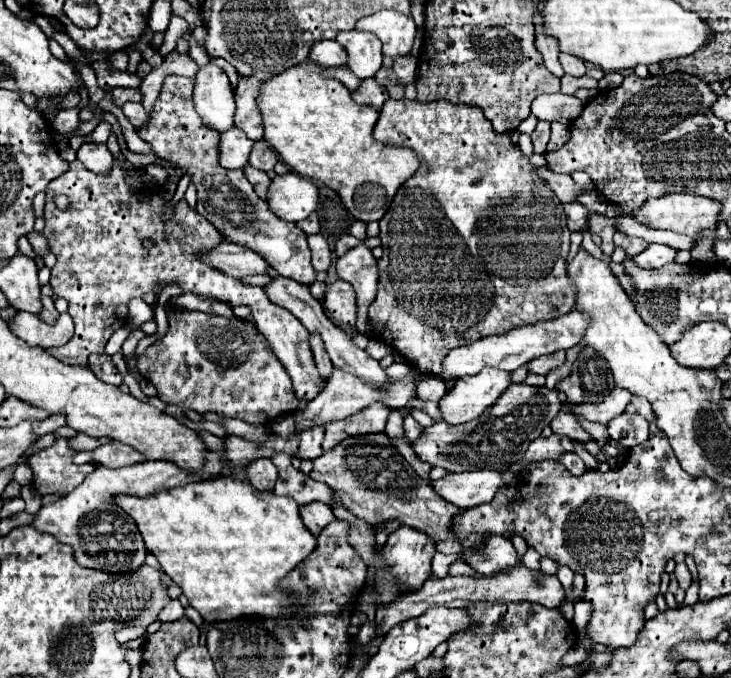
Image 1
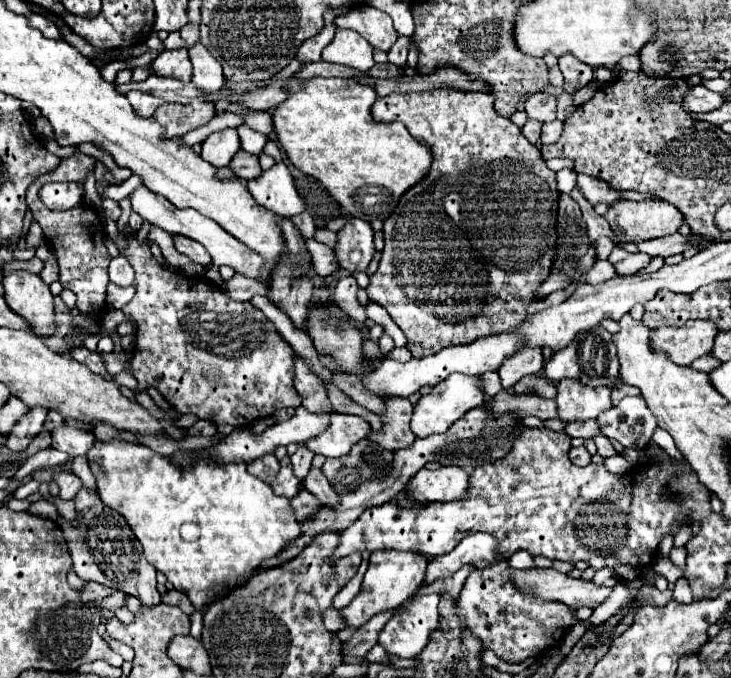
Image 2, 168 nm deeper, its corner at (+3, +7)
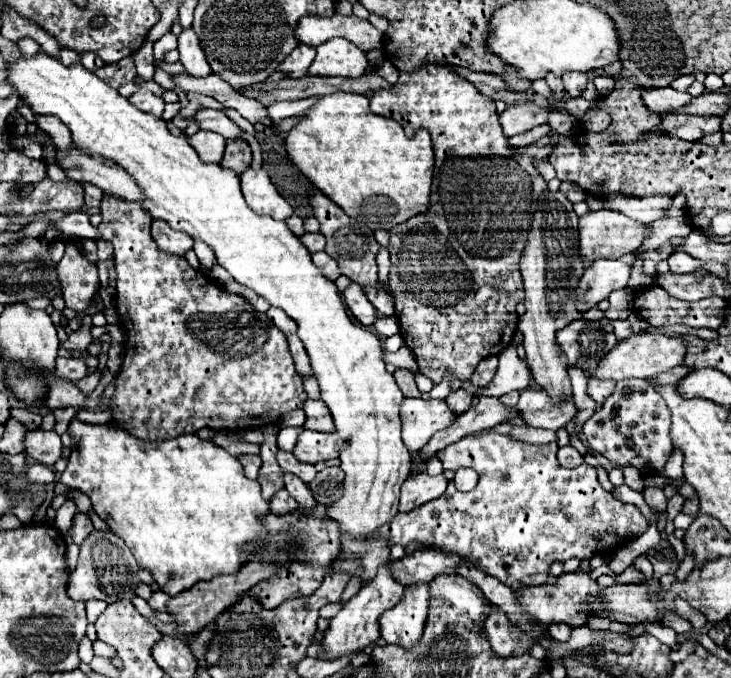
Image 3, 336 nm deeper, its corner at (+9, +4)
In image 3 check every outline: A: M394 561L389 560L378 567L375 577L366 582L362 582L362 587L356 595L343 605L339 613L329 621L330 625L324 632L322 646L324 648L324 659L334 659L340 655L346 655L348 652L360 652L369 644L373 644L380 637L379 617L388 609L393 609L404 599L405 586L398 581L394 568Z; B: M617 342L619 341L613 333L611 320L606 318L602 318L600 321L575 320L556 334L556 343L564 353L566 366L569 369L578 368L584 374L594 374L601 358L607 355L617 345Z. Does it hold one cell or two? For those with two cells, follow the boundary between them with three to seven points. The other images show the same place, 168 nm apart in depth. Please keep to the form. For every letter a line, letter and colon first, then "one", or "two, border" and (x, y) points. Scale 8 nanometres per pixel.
A: one
B: one

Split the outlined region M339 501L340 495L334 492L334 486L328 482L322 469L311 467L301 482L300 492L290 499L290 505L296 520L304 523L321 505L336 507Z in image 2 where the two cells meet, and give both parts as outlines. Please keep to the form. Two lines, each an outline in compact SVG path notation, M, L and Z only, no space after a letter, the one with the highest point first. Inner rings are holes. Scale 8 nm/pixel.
M311 467L309 473L301 482L301 486L307 492L311 492L313 496L316 496L322 505L336 507L336 504L340 501L340 495L334 492L334 486L328 482L320 468Z
M300 487L300 492L290 499L291 509L293 509L293 515L299 523L304 523L305 519L313 517L313 514L321 508L321 502L319 502L316 496L313 496L311 492L307 492L305 488Z

